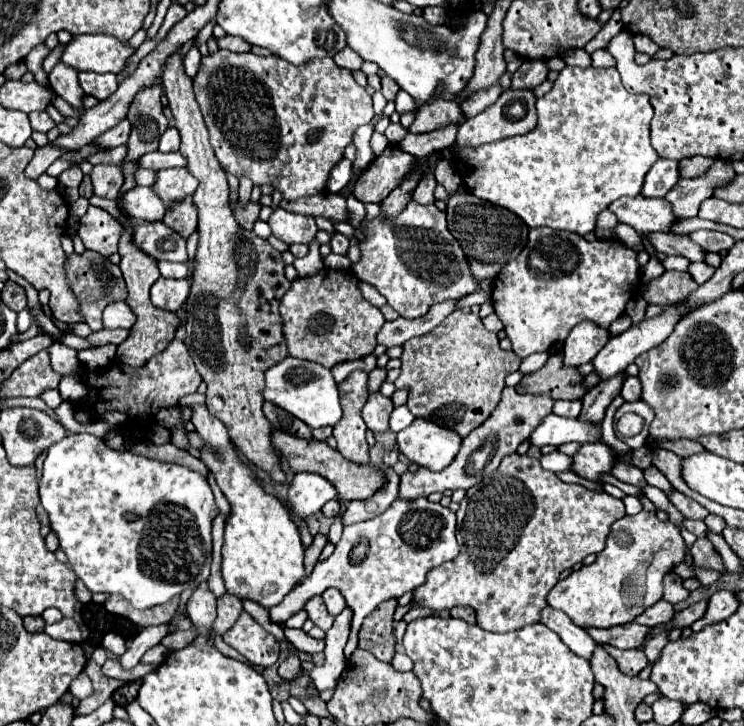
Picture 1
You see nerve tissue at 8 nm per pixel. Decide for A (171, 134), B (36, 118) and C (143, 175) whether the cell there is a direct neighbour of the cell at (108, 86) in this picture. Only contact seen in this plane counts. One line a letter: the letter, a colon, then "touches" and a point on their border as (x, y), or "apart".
A: apart
B: apart
C: apart

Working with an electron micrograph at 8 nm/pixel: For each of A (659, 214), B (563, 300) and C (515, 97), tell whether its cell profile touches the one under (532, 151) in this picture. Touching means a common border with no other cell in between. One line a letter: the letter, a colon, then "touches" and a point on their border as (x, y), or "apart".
A: touches (621, 197)
B: touches (557, 229)
C: touches (506, 137)

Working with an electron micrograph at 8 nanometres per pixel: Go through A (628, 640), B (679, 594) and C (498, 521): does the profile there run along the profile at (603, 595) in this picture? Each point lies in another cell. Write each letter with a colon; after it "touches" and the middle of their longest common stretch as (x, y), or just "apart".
A: touches (610, 627)
B: touches (662, 583)
C: touches (608, 533)

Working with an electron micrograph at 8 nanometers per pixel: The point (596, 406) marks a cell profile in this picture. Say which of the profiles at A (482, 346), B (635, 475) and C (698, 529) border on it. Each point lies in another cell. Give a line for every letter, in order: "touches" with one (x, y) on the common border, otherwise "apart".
A: apart
B: apart
C: apart

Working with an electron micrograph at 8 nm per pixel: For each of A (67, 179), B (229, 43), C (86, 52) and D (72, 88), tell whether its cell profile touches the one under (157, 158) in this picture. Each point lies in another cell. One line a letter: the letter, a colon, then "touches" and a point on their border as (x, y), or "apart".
A: apart
B: apart
C: apart
D: apart

